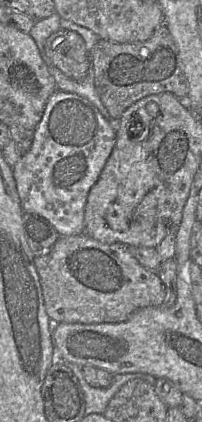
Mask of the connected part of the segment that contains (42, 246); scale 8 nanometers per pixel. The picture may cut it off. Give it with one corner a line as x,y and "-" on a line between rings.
24,212
22,220
26,239
34,257
47,253
60,237
51,223
38,214

